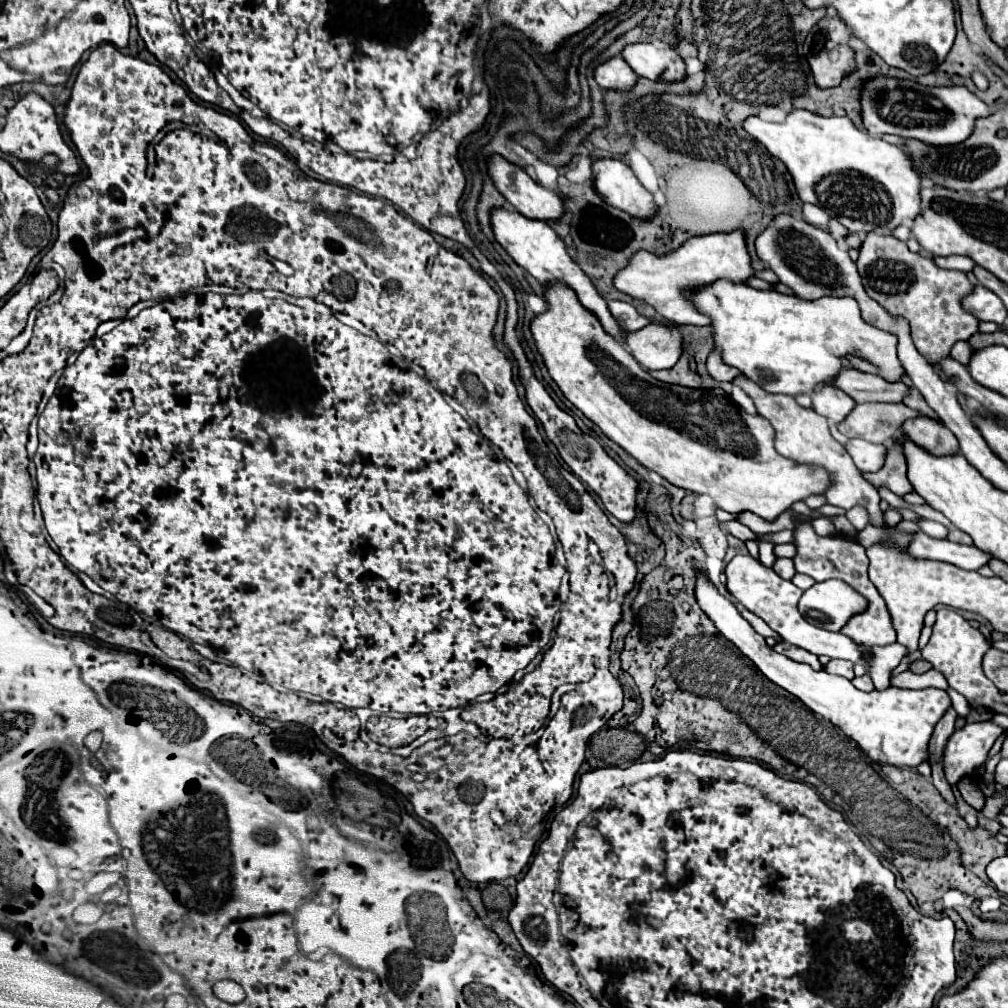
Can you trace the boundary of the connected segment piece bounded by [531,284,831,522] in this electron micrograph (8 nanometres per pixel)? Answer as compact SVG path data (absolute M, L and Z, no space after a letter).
M551 284L545 288L545 298L549 310L531 322L531 332L551 378L573 406L577 406L609 440L629 452L641 466L661 474L665 480L683 490L711 496L715 504L727 512L753 512L769 522L789 510L795 502L825 494L831 484L827 470L781 456L773 446L775 430L763 416L749 416L741 412L731 400L727 400L727 396L717 396L709 390L671 386L651 378L623 344L605 334L603 326L581 306L571 288Z

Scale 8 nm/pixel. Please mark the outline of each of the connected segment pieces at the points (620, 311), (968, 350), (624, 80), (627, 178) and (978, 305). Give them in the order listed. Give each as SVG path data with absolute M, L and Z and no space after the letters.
M611 300L609 302L609 310L613 310L613 316L621 322L621 326L625 326L625 330L629 332L635 332L635 330L641 330L645 328L647 324L651 324L653 320L641 316L631 304L627 302L617 302L617 300Z
M959 341L954 344L950 351L950 355L964 366L967 366L970 361L972 351L973 349L968 342Z
M611 58L609 62L597 66L595 70L595 80L603 90L633 90L637 84L637 74L627 66L623 58Z
M615 158L593 162L593 186L613 208L627 212L633 218L653 218L657 202L653 194L637 180L633 170Z
M975 286L973 294L969 298L965 298L963 306L975 318L985 320L985 322L995 322L997 326L1001 326L1007 318L1007 308L1001 302L1001 298L983 286Z

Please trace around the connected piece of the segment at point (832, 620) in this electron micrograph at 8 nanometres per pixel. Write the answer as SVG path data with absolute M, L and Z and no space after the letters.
M843 580L817 582L799 600L799 612L805 620L831 632L839 632L849 618L865 612L867 606L869 600Z

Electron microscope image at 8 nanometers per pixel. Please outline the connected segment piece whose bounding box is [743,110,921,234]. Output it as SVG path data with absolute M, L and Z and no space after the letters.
M793 110L783 124L771 124L751 116L743 122L743 128L759 140L771 156L785 162L803 202L823 208L829 218L841 222L849 232L889 234L901 226L901 222L915 220L921 214L921 172L913 166L913 160L901 148L887 144L883 138L857 130L849 118L825 118L819 114L809 114L807 110Z

